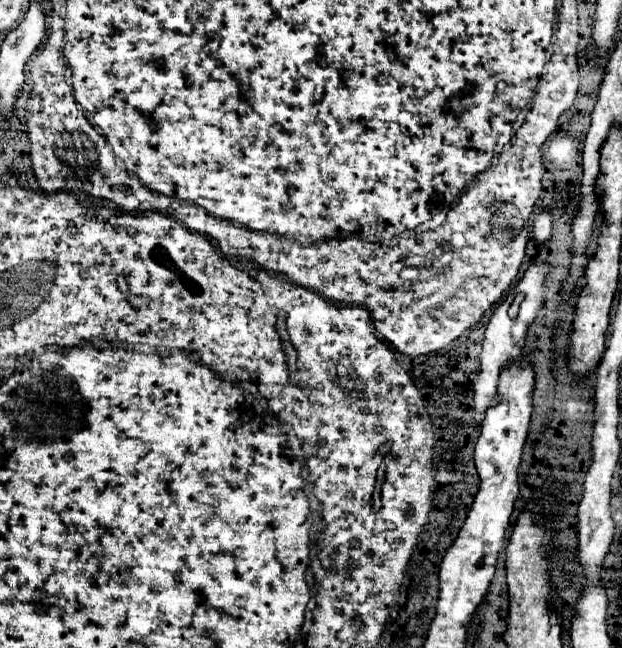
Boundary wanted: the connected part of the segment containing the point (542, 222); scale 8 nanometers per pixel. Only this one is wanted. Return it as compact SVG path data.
M547 212L535 216L533 234L535 234L537 242L541 242L541 244L547 244L551 240L551 216Z

